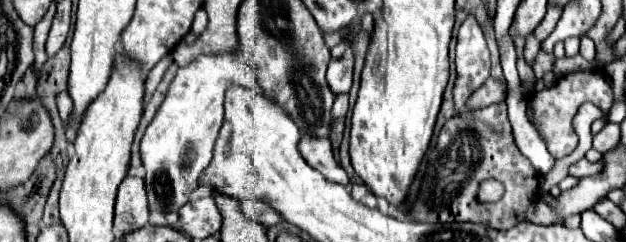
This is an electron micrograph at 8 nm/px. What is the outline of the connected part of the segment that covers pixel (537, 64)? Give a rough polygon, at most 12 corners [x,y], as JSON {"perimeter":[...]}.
{"perimeter":[[544,50],[532,62],[536,80],[554,68],[554,56]]}

